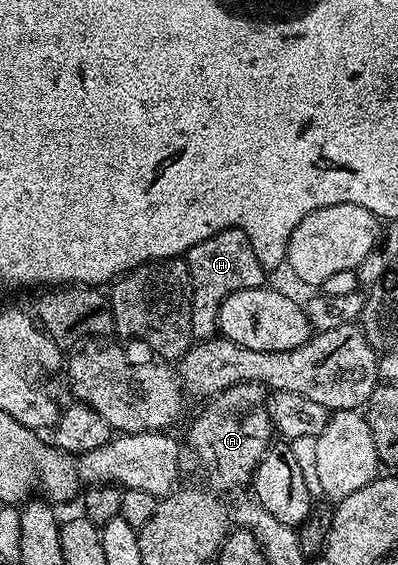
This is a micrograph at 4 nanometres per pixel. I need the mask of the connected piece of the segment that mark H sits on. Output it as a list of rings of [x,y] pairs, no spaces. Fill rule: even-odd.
[[[227,228],[195,244],[186,259],[192,279],[190,330],[197,341],[211,340],[218,332],[218,314],[224,299],[238,290],[261,287],[262,280],[256,277],[262,271],[260,258],[247,232]]]

